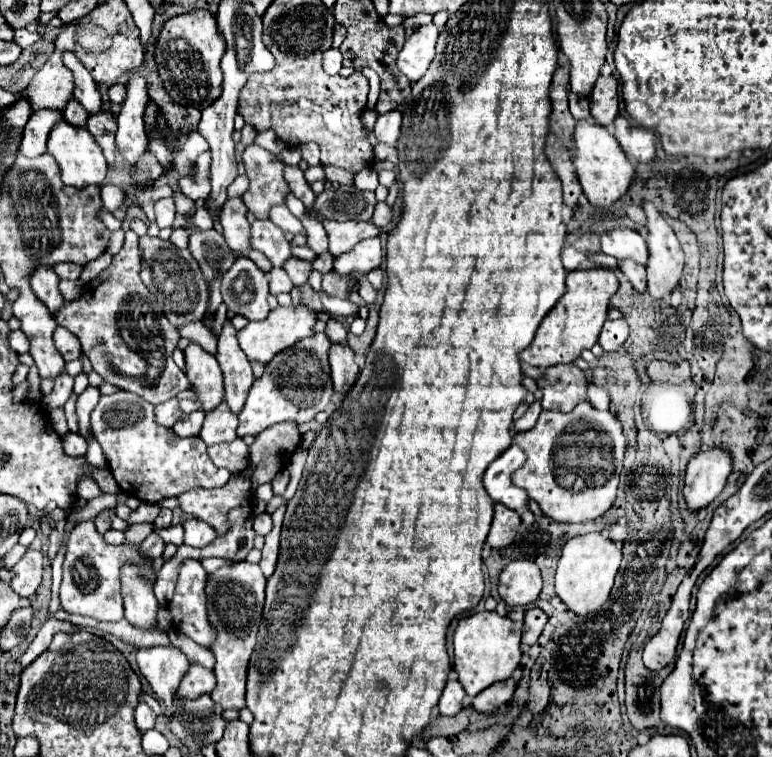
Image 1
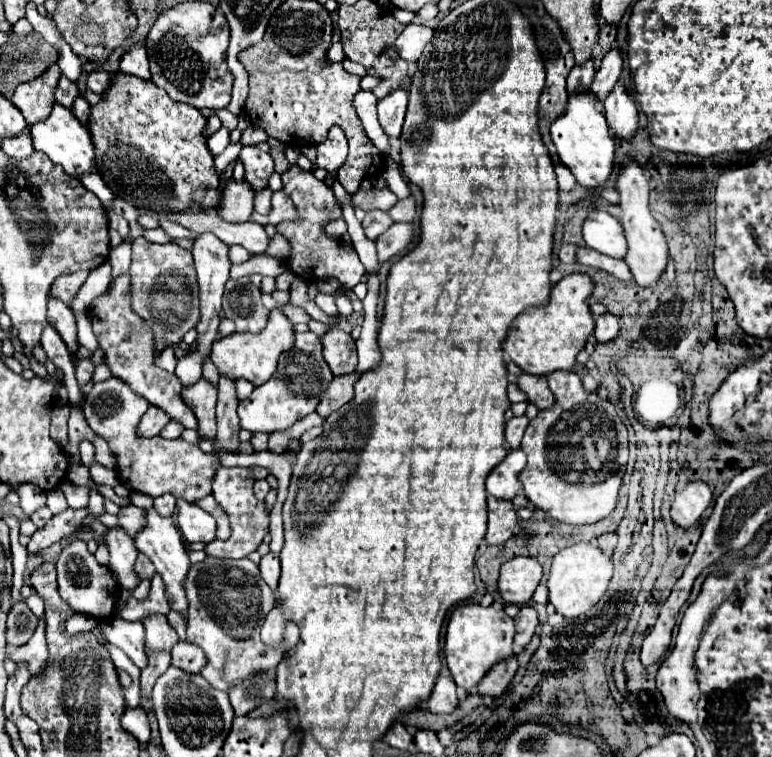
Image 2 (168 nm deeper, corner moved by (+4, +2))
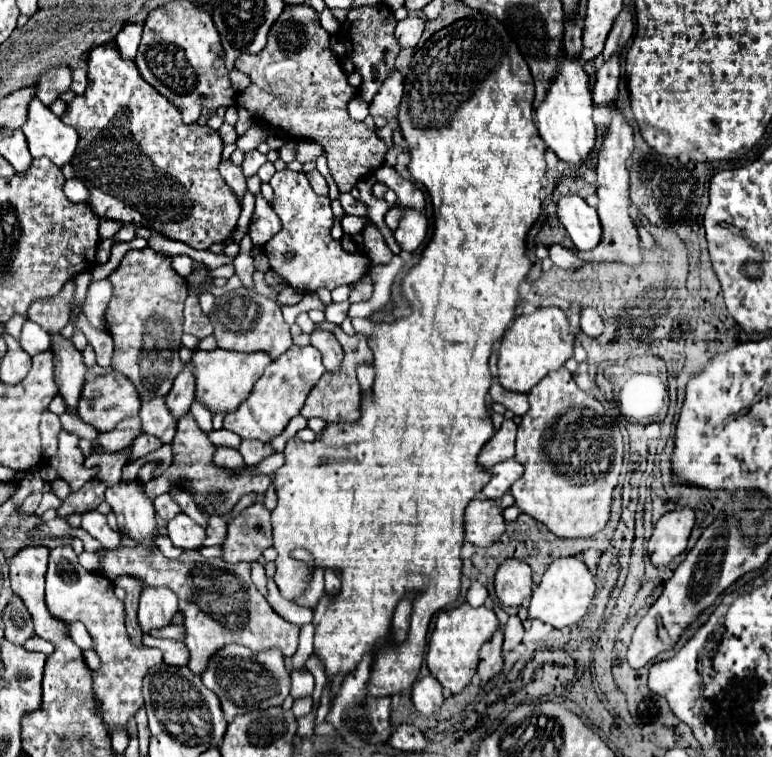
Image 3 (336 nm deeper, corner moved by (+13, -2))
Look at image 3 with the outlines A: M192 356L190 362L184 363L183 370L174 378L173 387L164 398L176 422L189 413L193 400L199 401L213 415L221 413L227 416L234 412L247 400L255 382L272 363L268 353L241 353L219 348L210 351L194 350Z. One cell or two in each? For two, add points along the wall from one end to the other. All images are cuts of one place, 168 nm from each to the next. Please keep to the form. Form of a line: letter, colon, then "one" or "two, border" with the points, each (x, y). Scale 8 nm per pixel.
A: two, border (191, 361), (193, 380), (195, 399)

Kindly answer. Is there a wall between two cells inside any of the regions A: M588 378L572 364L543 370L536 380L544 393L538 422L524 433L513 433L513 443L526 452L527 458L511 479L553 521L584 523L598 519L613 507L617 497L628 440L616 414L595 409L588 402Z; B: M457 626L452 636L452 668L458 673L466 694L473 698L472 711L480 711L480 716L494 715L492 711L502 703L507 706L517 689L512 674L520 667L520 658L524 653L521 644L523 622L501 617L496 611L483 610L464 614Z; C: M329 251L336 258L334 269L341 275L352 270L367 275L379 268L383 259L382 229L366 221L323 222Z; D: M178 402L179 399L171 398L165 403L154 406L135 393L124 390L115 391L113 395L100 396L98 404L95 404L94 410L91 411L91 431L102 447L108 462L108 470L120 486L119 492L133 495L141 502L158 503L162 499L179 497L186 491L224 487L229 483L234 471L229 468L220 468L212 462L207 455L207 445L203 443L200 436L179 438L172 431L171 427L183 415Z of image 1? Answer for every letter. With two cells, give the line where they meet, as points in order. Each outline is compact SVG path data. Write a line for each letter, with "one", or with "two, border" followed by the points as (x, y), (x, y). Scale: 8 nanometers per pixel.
A: two, border (586, 400), (580, 400), (569, 411), (542, 410)
B: two, border (511, 677), (493, 682), (472, 697)
C: two, border (379, 236), (365, 238), (349, 250), (335, 257)
D: two, border (154, 406), (154, 420), (170, 428)

